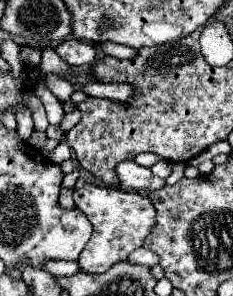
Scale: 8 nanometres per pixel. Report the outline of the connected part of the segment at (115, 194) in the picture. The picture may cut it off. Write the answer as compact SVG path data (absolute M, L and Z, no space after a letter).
M84 184L82 188L74 190L74 202L84 212L84 216L90 220L94 232L86 244L86 248L80 254L80 268L84 272L102 274L114 264L128 258L128 254L142 246L144 238L150 234L150 230L156 224L156 210L152 202L138 192L126 192L120 188L106 188L96 184Z

